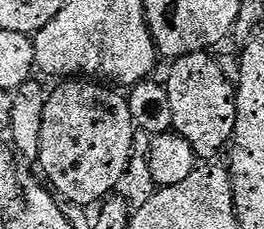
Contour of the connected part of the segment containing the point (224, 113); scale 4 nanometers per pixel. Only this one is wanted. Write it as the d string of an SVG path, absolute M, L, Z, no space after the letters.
M207 52L191 53L195 54L187 54L172 64L167 78L169 120L197 120L201 128L198 157L211 160L223 145L232 141L235 132L235 86Z

